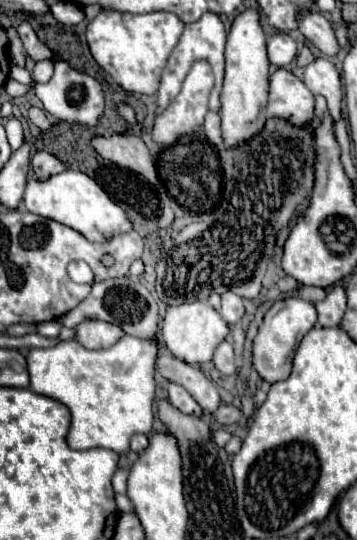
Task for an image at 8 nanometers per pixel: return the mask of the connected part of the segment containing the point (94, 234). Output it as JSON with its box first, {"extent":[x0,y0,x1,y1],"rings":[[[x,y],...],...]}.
{"extent":[23,170,131,242],"rings":[[[65,170],[65,172],[49,176],[47,180],[37,180],[35,176],[31,176],[27,180],[23,204],[29,212],[61,222],[81,232],[91,242],[103,242],[113,238],[115,234],[131,230],[131,222],[125,218],[123,208],[119,208],[91,176],[79,170]]]}

